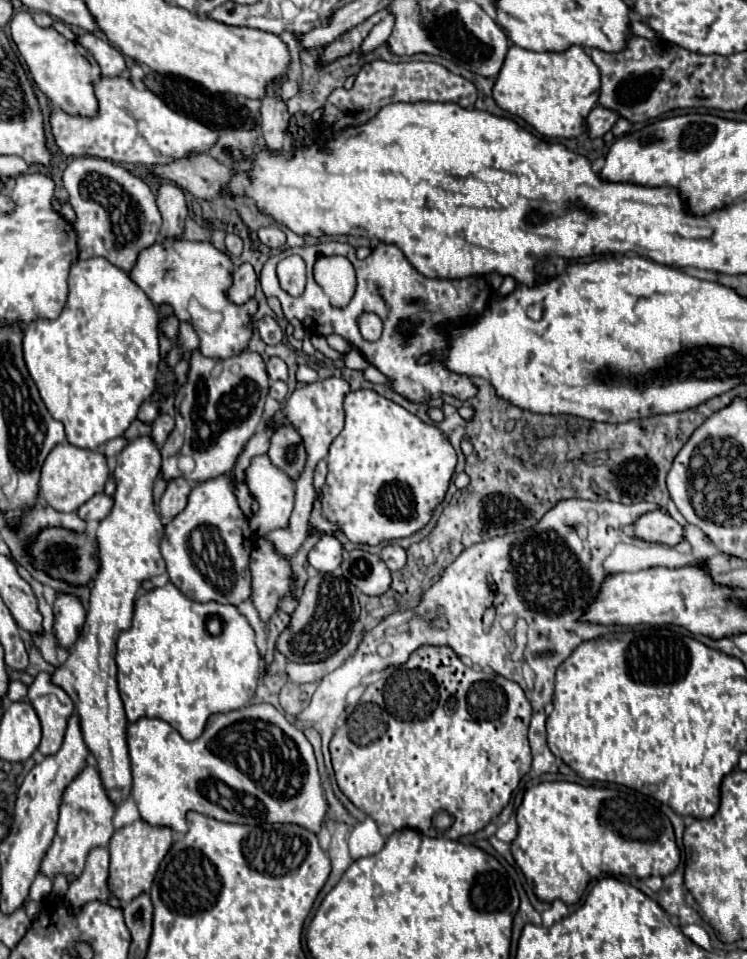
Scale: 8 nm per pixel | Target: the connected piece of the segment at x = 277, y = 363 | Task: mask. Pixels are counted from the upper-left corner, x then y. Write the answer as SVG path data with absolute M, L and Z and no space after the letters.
M271 358L267 362L267 374L271 380L287 380L287 364L281 358Z

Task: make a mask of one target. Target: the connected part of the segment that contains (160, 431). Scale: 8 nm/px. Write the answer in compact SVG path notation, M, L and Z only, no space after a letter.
M159 414L157 420L153 422L153 432L151 432L151 438L157 442L157 446L161 448L165 444L165 440L169 438L171 430L175 426L175 418L171 418L169 414Z

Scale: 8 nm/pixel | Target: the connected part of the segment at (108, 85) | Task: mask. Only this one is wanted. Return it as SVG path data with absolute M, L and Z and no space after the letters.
M121 76L117 78L101 78L95 86L95 94L99 100L99 114L97 118L77 118L69 116L61 110L53 110L51 114L51 132L55 138L55 144L59 150L67 156L97 156L113 162L141 162L141 164L169 164L175 162L177 158L187 158L191 154L207 154L215 142L217 142L217 132L197 120L191 120L183 114L177 114L175 110L169 110L169 106L155 96L149 90L137 90L131 80L125 80Z

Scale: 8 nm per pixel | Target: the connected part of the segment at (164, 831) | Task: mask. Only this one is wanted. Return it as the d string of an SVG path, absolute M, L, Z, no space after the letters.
M135 820L129 826L119 828L109 844L111 868L109 868L109 890L119 900L133 900L135 896L149 892L159 870L159 864L173 846L173 830L167 826L151 826L145 820Z

